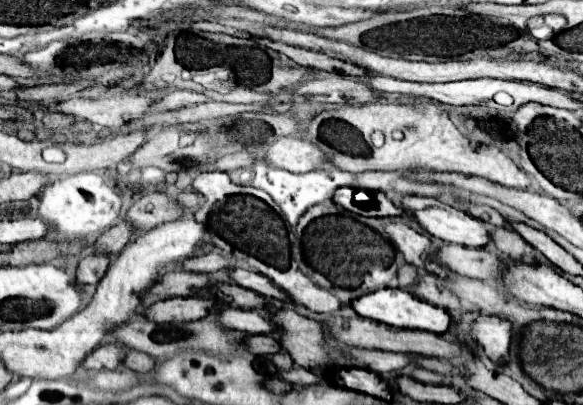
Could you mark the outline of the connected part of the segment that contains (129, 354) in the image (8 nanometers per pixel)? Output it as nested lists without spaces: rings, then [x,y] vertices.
[[[126,351],[124,355],[124,365],[128,369],[134,369],[134,371],[140,371],[140,373],[146,373],[154,367],[154,357],[146,355],[146,353],[138,353],[138,351]]]

